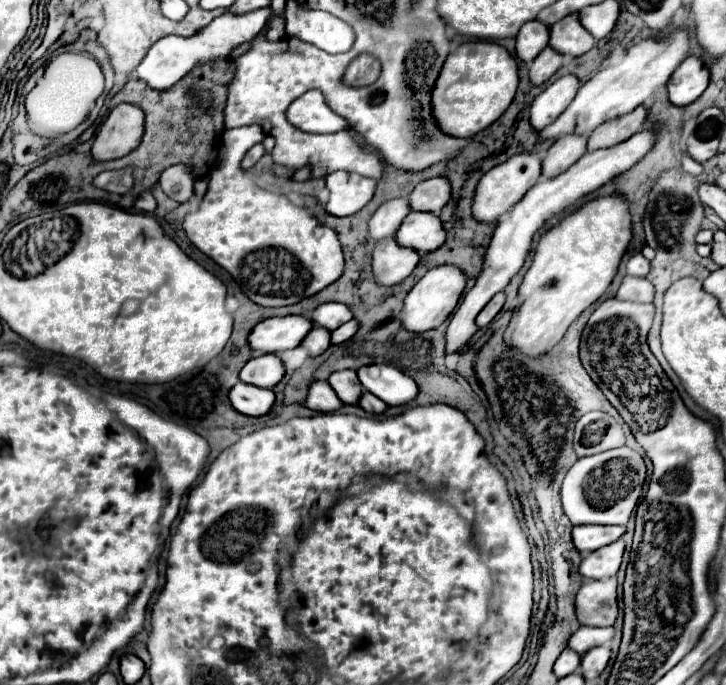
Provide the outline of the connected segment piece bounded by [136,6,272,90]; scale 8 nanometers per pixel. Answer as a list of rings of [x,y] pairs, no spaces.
[[[260,8],[246,14],[234,14],[224,12],[222,16],[214,18],[206,28],[196,32],[194,36],[164,36],[160,38],[146,54],[146,58],[136,68],[136,76],[144,80],[154,90],[168,90],[172,88],[180,78],[184,78],[190,70],[194,70],[200,64],[214,64],[218,59],[230,57],[231,52],[244,42],[252,40],[258,35],[268,18],[272,16],[272,8]]]

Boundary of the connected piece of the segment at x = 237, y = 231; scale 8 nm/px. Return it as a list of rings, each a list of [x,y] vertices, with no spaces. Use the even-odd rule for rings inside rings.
[[[258,124],[224,132],[217,163],[209,176],[208,190],[200,208],[184,218],[184,232],[200,252],[210,256],[216,264],[232,274],[252,302],[260,306],[290,306],[336,282],[344,270],[344,256],[332,228],[320,224],[306,212],[306,208],[294,206],[286,196],[258,188],[246,176],[240,162],[248,148],[263,140],[264,132]]]

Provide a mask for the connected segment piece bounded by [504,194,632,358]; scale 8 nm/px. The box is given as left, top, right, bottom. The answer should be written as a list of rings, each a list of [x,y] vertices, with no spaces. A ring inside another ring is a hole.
[[[600,196],[558,220],[540,236],[532,266],[520,286],[520,304],[504,334],[508,344],[538,358],[552,350],[554,344],[562,340],[568,326],[608,290],[632,240],[632,216],[628,206],[624,196]]]

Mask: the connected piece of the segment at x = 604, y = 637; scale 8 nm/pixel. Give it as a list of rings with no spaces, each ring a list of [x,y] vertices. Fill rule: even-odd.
[[[580,626],[580,628],[572,634],[568,646],[570,646],[574,652],[578,652],[580,656],[584,656],[588,650],[592,650],[592,648],[596,648],[596,646],[608,646],[612,638],[614,638],[614,628],[612,628],[612,626],[610,626],[610,628]]]

